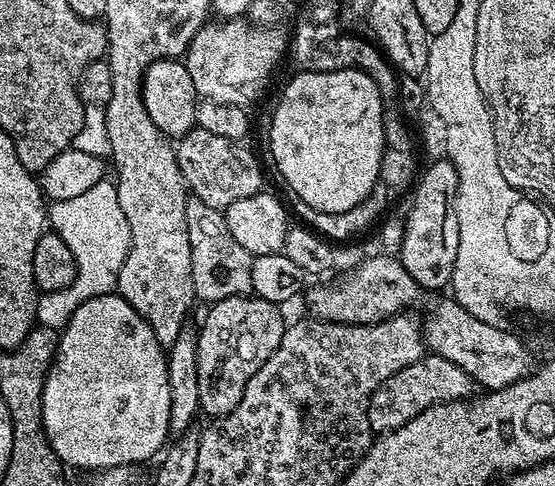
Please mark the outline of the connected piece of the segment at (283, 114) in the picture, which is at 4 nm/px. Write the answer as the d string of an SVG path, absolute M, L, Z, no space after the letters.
M359 69L336 70L331 73L317 72L295 72L295 77L282 89L282 94L278 97L278 103L273 106L271 143L268 146L270 157L274 160L274 165L278 168L278 173L282 176L282 181L291 189L293 196L306 202L309 207L322 212L344 212L349 211L357 204L364 203L366 197L375 192L378 185L378 177L382 174L382 148L384 147L384 123L382 122L382 100L380 91L376 83L366 73L361 73Z

